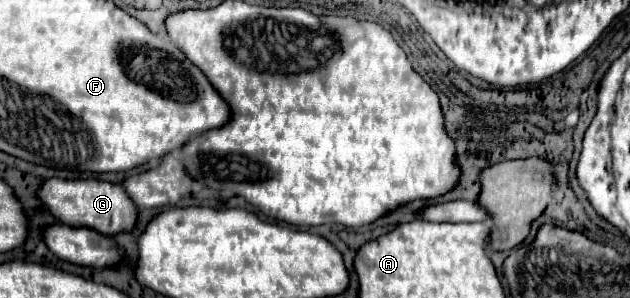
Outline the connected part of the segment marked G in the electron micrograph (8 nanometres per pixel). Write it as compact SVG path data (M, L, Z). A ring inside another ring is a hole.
M59 178L45 180L39 190L39 198L49 206L53 216L61 220L63 224L73 226L73 228L91 228L105 236L115 236L121 232L135 230L137 218L139 218L137 206L131 202L127 192L123 192L119 184L109 184L109 182L93 180L93 178L89 180L59 180Z

